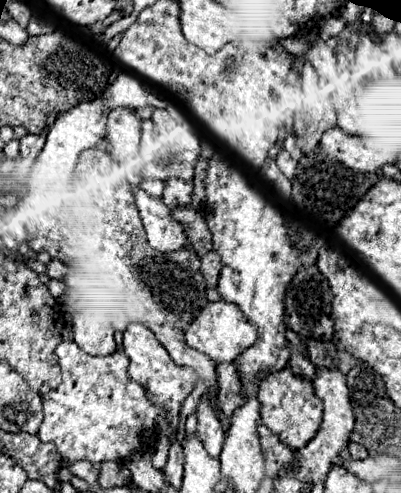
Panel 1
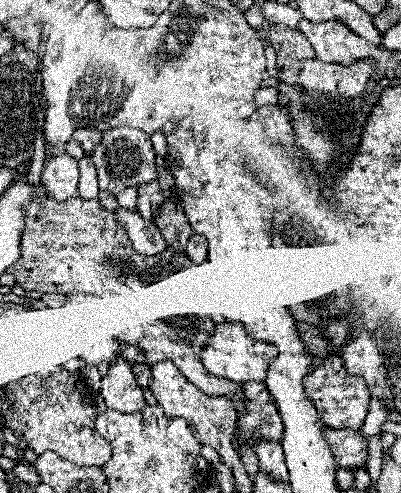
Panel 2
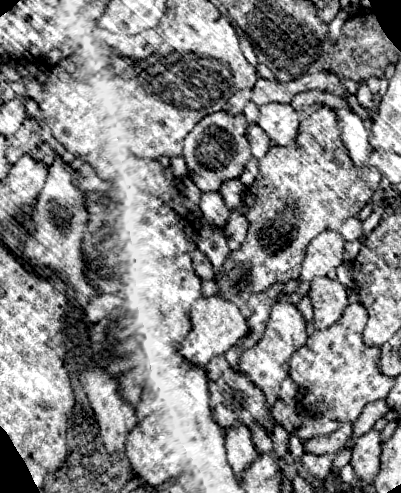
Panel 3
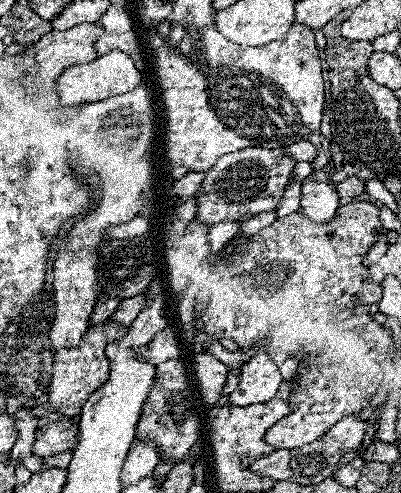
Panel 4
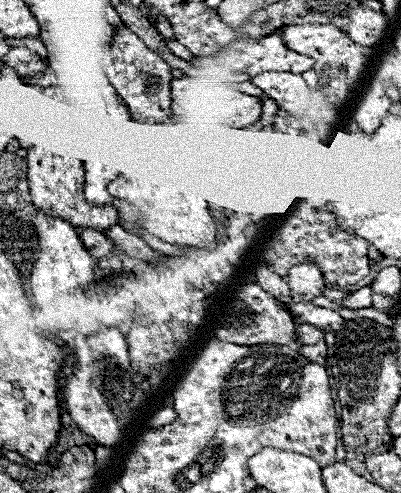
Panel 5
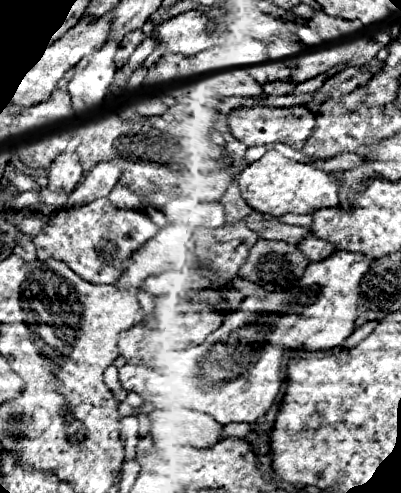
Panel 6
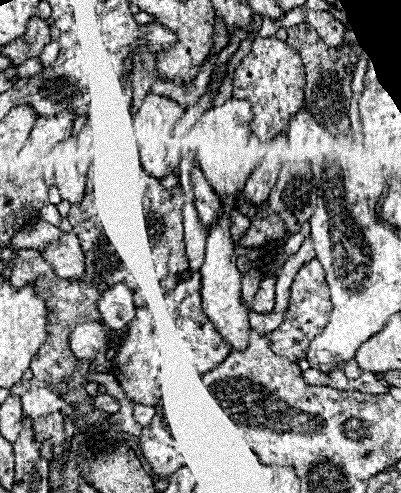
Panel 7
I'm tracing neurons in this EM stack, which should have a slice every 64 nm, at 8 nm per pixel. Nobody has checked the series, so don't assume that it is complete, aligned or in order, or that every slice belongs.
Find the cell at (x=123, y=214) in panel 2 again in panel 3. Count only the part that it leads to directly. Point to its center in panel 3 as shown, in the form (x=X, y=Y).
(x=238, y=226)

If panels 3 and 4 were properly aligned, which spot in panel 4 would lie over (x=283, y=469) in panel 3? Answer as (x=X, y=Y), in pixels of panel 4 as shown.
(x=173, y=490)

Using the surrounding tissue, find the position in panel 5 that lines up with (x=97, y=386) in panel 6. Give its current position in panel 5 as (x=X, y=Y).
(x=180, y=431)

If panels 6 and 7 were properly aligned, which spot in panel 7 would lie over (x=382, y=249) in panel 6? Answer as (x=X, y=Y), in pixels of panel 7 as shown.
(x=299, y=82)

